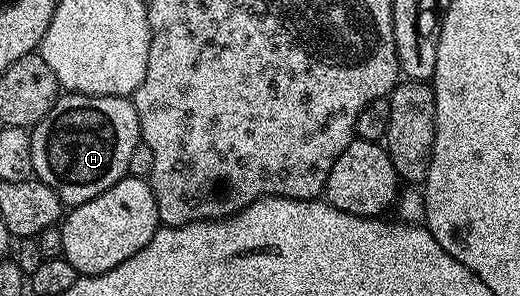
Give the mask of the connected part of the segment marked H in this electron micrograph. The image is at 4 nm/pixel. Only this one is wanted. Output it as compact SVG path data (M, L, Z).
M64 92L55 105L30 130L33 174L53 187L64 206L74 207L97 199L113 183L128 176L133 147L141 143L134 100L126 97L90 97Z

